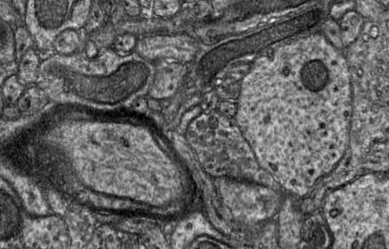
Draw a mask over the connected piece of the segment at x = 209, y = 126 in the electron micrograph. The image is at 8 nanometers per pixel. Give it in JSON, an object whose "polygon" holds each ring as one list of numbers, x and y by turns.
{"polygon":[[217,110,202,112,189,123,184,136,203,169,212,178,228,177,263,185,277,192,284,192,275,177,260,167,234,117,227,118]]}

